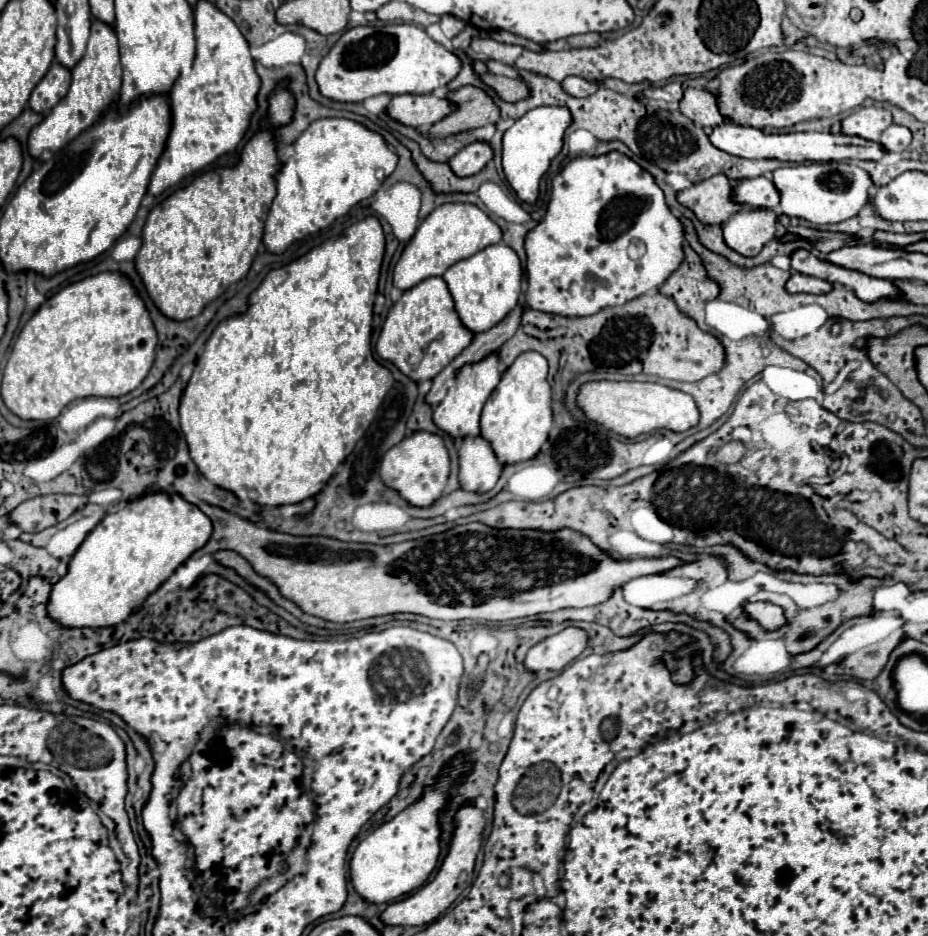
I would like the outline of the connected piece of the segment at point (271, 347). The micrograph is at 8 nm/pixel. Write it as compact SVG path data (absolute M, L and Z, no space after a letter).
M368 216L354 226L346 230L346 234L326 240L318 248L310 250L306 256L290 262L288 266L282 266L278 270L272 270L260 288L252 292L250 296L250 308L244 314L232 316L222 320L212 336L208 338L202 356L196 362L194 374L180 398L180 422L182 422L182 432L186 438L186 444L190 448L190 456L202 476L216 484L218 488L224 488L232 492L238 500L252 500L260 506L284 506L284 504L300 504L306 498L316 496L330 476L334 474L336 466L344 462L348 454L352 454L356 442L362 438L362 434L368 430L368 426L374 422L376 412L392 388L392 374L388 368L380 366L374 356L372 356L372 344L370 344L370 334L372 334L372 306L374 306L374 296L377 294L378 281L380 276L380 266L382 266L385 252L385 235L382 226L376 216Z

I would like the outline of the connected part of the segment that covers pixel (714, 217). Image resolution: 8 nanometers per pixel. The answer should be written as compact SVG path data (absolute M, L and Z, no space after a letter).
M716 174L704 182L692 184L676 194L676 200L690 208L704 224L722 224L742 206L732 202L732 182L724 174Z

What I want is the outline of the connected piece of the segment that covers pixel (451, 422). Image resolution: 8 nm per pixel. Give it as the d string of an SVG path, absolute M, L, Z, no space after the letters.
M496 354L484 358L484 362L464 366L456 376L456 386L452 386L446 398L434 408L434 424L452 438L480 436L480 414L482 414L484 402L488 400L492 390L498 386L498 382L500 382L500 370L498 370Z

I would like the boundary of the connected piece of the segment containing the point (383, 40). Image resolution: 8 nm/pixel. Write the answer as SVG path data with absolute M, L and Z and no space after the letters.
M414 24L356 26L346 30L316 70L322 96L336 102L362 102L378 94L430 94L460 72L460 60Z

